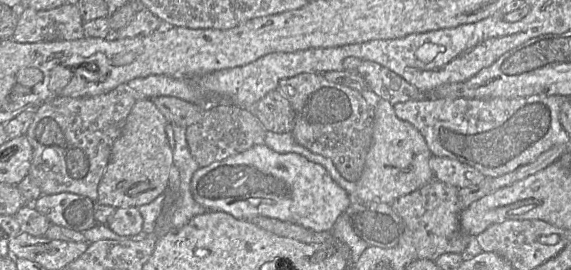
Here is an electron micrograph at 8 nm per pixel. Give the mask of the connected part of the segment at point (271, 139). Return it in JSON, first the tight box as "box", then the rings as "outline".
{"box":[265,131,356,198],"outline":[[[266,131],[265,144],[278,153],[297,153],[307,160],[321,165],[330,174],[332,179],[340,185],[352,198],[356,198],[356,183],[346,180],[336,169],[333,162],[317,153],[313,153],[301,146],[291,133],[275,133]]]}

